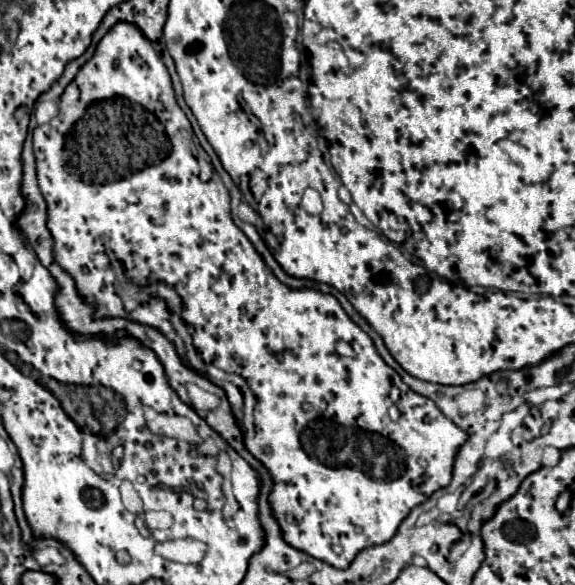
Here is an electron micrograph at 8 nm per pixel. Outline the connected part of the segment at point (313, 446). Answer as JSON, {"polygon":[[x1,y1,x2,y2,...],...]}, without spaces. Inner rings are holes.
{"polygon":[[119,22,119,26,113,26,105,34,91,62,79,70,75,82,63,92,59,116,49,124,37,126,33,132,37,180,43,198,47,200,47,226,55,240,55,260,75,278,83,298,95,302,95,316,123,316,155,326,171,342,175,342,175,330,169,322,169,312,163,300,151,296,133,312,123,308,123,300,115,294,115,272,109,255,113,254,123,262,129,276,137,280,151,276,151,280,161,280,181,294,185,304,183,318,191,326,193,342,203,362,215,364,225,372,241,374,257,396,257,432,247,450,259,458,275,478,269,502,283,538,293,548,307,552,313,558,325,560,335,568,347,568,363,548,389,542,411,508,423,504,435,490,449,486,453,462,459,448,467,442,467,432,445,418,433,400,413,392,401,376,383,362,369,334,351,322,335,296,317,290,287,290,287,286,271,274,247,236,233,224,229,192,221,178,213,174,209,182,199,180,199,164,189,148,189,136,185,134,193,134,193,128,175,100,167,68,151,42,147,42,135,26],[115,96,139,102,149,114,155,114,157,122,163,126,163,134,153,130,153,136,149,134,147,140,147,124,143,124,143,128,139,126,139,136,133,136,131,140,111,140,111,168,83,170,75,178,65,168,63,150,89,148,91,136,109,138,107,100],[339,340,349,342,357,358,339,356,335,352,335,342],[389,378,393,378,395,386,401,390,401,418,397,422,389,418],[303,400,313,406,311,412,301,408]]}

